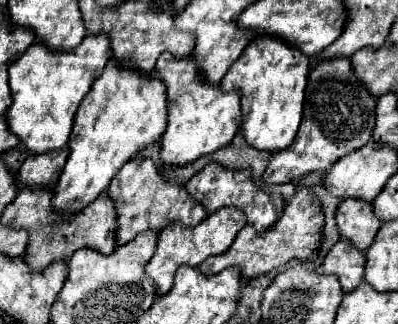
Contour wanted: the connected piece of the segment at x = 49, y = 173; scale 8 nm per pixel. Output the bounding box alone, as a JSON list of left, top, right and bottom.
[17,148,69,186]

